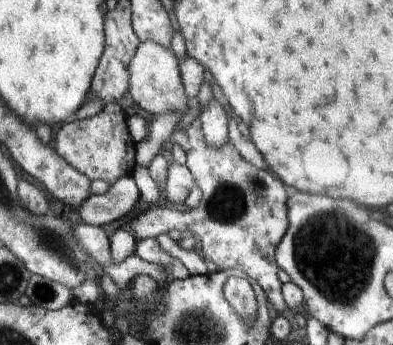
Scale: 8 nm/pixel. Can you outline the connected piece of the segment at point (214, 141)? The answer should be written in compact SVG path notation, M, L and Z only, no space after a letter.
M215 99L205 108L198 120L202 125L205 141L213 148L219 148L229 142L227 115L220 103Z

